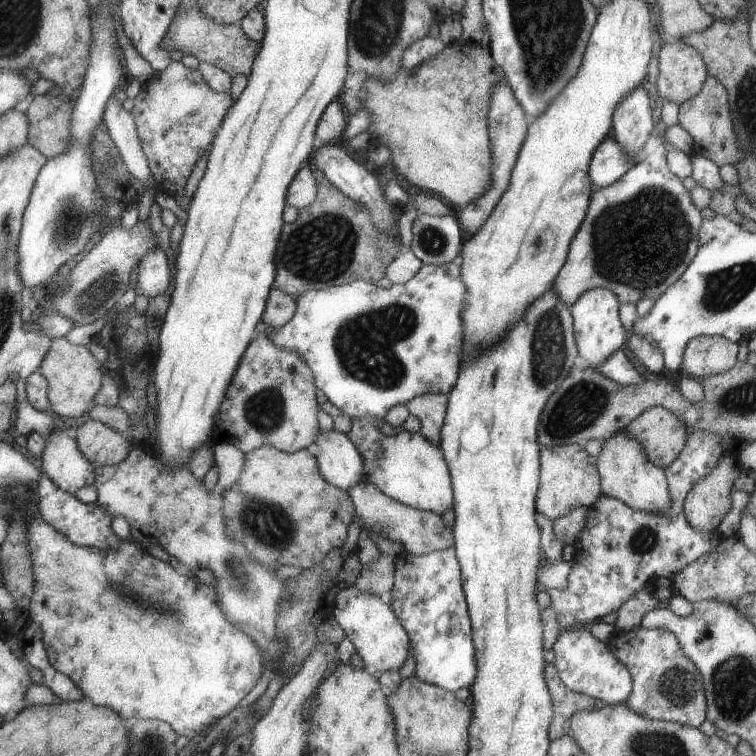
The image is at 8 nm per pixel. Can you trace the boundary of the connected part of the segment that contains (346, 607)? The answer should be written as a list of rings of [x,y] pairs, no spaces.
[[[354,587],[341,590],[334,600],[331,617],[339,623],[366,669],[377,676],[385,670],[397,670],[405,662],[409,654],[409,638],[389,604],[383,604],[375,594],[367,594]]]

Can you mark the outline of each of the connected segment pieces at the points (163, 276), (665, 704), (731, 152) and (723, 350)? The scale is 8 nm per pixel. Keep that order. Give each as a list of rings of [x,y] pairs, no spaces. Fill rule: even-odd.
[[[151,250],[145,258],[141,258],[134,275],[140,294],[143,294],[146,298],[156,297],[171,288],[170,267],[164,252],[161,250]]]
[[[637,626],[637,628],[631,628],[631,630],[615,628],[609,634],[611,636],[607,636],[607,639],[603,640],[603,642],[610,648],[615,659],[627,666],[633,678],[633,692],[629,697],[625,698],[625,706],[633,714],[639,714],[643,718],[651,720],[661,720],[691,727],[699,727],[706,721],[706,698],[702,685],[702,676],[698,670],[695,670],[694,663],[683,654],[682,647],[679,646],[673,632],[665,630],[665,628],[645,629]]]
[[[708,75],[702,90],[678,106],[678,125],[693,139],[692,154],[711,160],[717,167],[737,164],[743,160],[743,152],[737,148],[737,138],[733,136],[733,124],[729,116],[728,95],[721,82]]]
[[[695,336],[686,344],[680,369],[695,378],[722,374],[735,365],[738,345],[724,337]]]

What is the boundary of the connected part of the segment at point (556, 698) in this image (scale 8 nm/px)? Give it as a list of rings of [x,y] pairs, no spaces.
[[[551,663],[547,664],[547,690],[550,692],[553,703],[553,717],[549,727],[550,741],[569,735],[569,720],[578,712],[593,710],[594,699],[581,693],[568,690],[562,680],[559,679],[558,671]]]

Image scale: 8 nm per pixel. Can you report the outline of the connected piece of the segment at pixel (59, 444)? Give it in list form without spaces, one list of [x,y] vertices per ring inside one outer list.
[[[64,421],[61,428],[55,428],[49,438],[47,444],[43,448],[42,455],[42,472],[49,478],[49,481],[59,490],[67,492],[69,495],[74,495],[77,490],[85,486],[94,484],[95,466],[85,458],[81,451],[78,450],[77,443],[73,438],[73,423]]]

